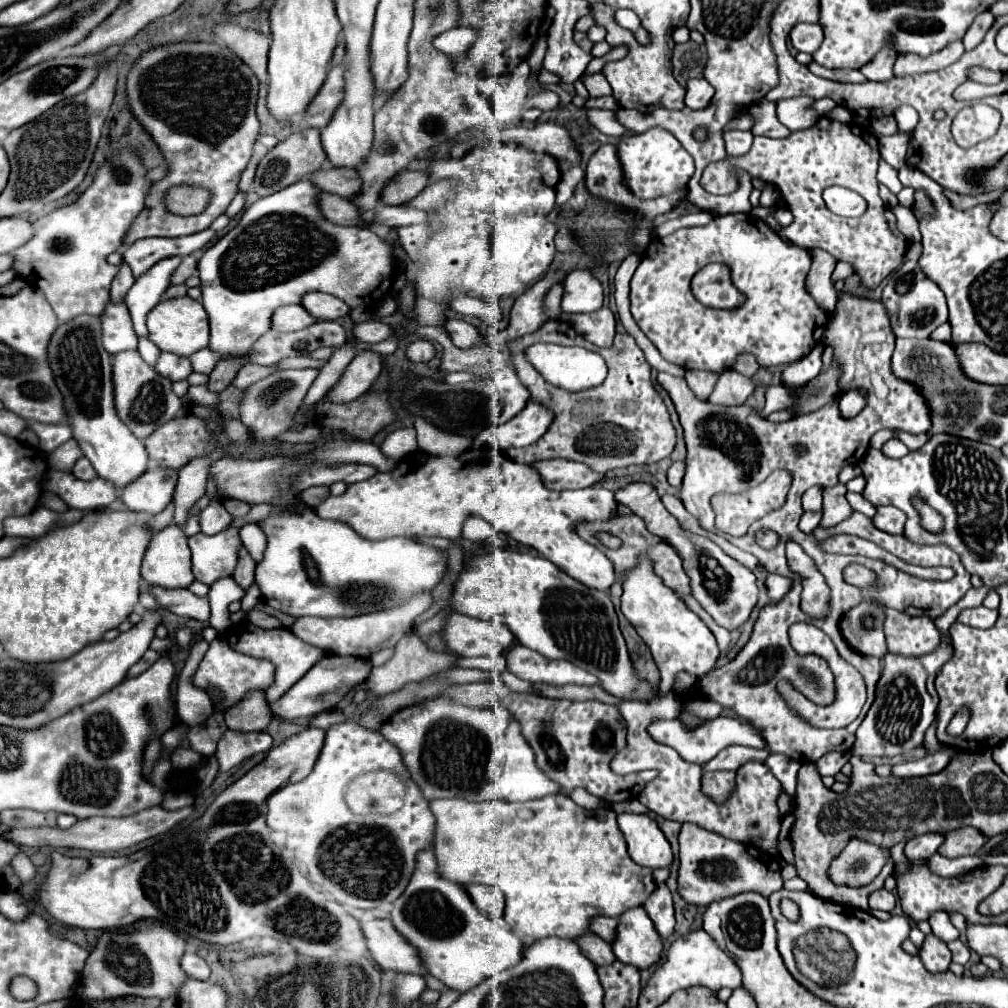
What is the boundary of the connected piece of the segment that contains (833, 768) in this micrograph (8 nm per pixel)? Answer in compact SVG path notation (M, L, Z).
M831 751L831 753L827 753L825 757L821 757L819 761L815 761L815 765L817 765L817 769L819 769L821 775L831 775L831 777L835 777L835 775L841 771L841 767L849 762L851 756L852 753L850 751L849 753Z

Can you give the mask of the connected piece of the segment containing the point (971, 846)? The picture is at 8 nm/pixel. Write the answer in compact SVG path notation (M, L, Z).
M961 827L945 835L945 843L941 845L939 853L945 857L975 855L985 843L987 843L987 837L981 835L981 831L977 831L975 827Z

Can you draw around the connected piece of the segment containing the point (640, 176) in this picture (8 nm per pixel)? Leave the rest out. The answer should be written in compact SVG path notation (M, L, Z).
M653 127L645 133L623 137L617 149L625 173L625 183L641 199L655 199L681 189L695 171L689 153L681 147L681 143L677 143L677 139L673 139L673 135L669 135L669 131L663 131L663 127Z

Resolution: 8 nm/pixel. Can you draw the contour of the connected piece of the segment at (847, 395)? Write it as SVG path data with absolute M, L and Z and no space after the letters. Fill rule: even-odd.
M851 389L839 395L839 411L843 417L855 417L865 407L865 391Z

